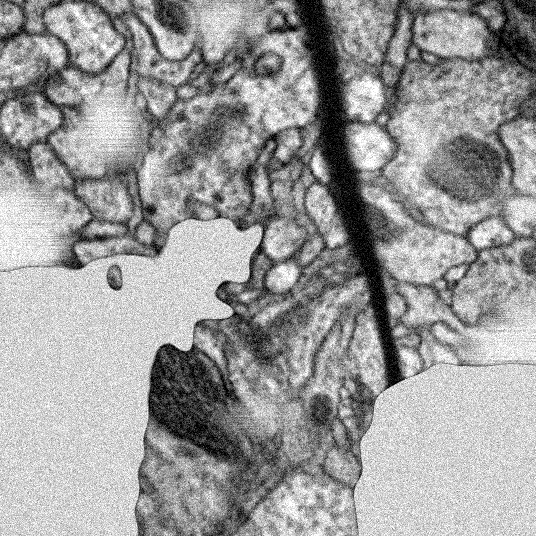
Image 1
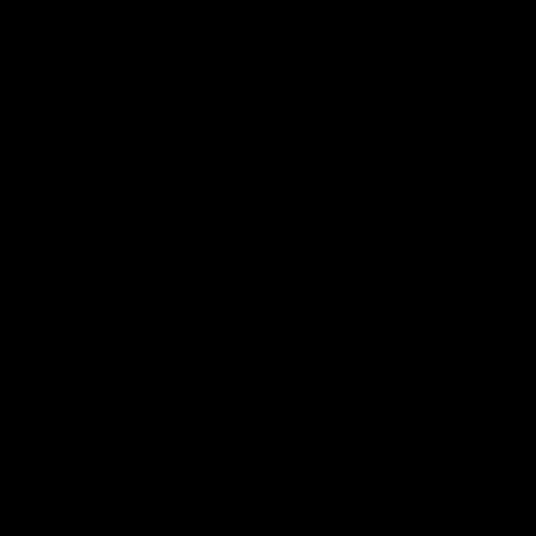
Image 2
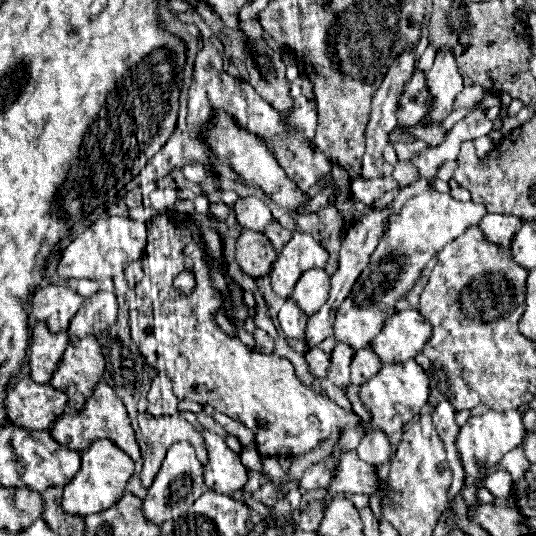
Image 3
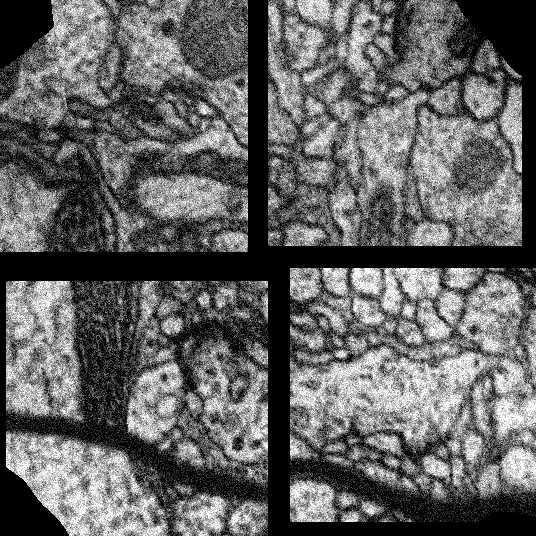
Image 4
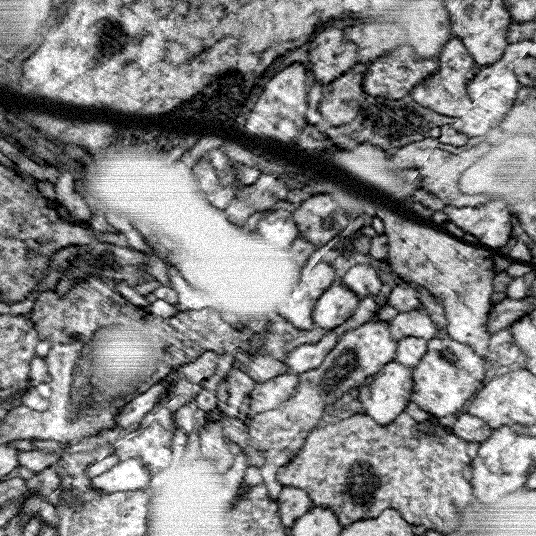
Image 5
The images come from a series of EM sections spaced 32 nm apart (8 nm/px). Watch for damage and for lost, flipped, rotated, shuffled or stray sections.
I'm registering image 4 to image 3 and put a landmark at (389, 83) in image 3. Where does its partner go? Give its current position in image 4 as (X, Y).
(273, 47)

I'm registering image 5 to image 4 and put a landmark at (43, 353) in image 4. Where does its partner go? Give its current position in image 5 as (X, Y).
(142, 90)

